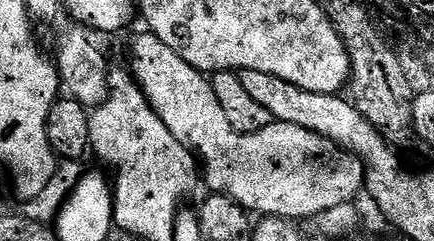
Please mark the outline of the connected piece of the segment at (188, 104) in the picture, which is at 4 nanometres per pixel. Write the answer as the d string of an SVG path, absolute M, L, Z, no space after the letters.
M152 34L144 35L137 36L133 40L133 65L131 65L133 78L143 90L147 102L151 102L155 114L159 114L159 118L163 118L163 126L167 126L167 130L171 130L171 134L175 134L177 141L184 148L188 148L194 157L203 165L203 180L205 176L206 182L209 183L208 191L210 193L218 196L230 196L239 206L243 206L246 212L250 214L256 214L258 212L258 217L268 218L270 216L280 216L283 220L291 220L294 222L312 221L319 214L323 214L327 210L335 210L335 206L343 206L344 204L356 201L356 196L359 194L362 195L365 187L365 161L360 156L356 156L355 153L341 148L335 142L331 142L311 130L303 130L303 126L291 126L290 124L274 122L268 124L266 128L259 130L255 134L243 134L239 130L235 130L235 126L231 126L231 122L226 117L223 106L219 106L219 98L215 98L215 90L213 89L210 77L206 73L200 72L195 66L183 62L183 58L179 58L179 54L175 54L175 50L171 50L171 46L163 46L163 42L159 42L159 38L155 38Z

